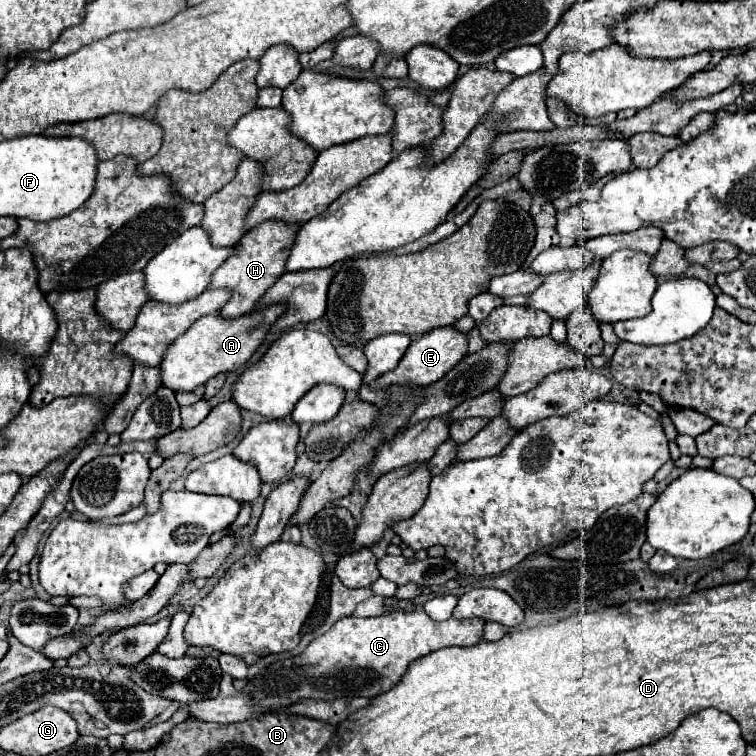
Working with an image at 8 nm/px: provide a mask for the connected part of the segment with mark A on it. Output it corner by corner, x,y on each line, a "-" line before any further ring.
271,305
263,311
251,311
247,315
225,319
215,315
205,315
191,329
181,335
165,353
161,367
161,383
173,391
193,391
199,385
205,385
207,379
219,373
231,373
241,369
255,351
263,345
271,325
285,313
285,305

